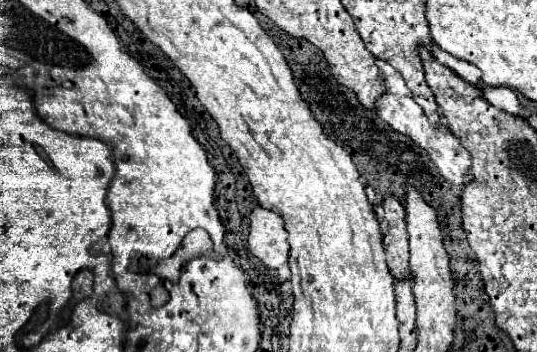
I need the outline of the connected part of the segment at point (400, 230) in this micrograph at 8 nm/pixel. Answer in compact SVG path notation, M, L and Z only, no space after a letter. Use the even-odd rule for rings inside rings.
M387 196L383 202L381 230L383 230L383 244L385 244L391 276L395 280L413 278L413 274L409 274L409 246L407 246L405 208L393 196Z

